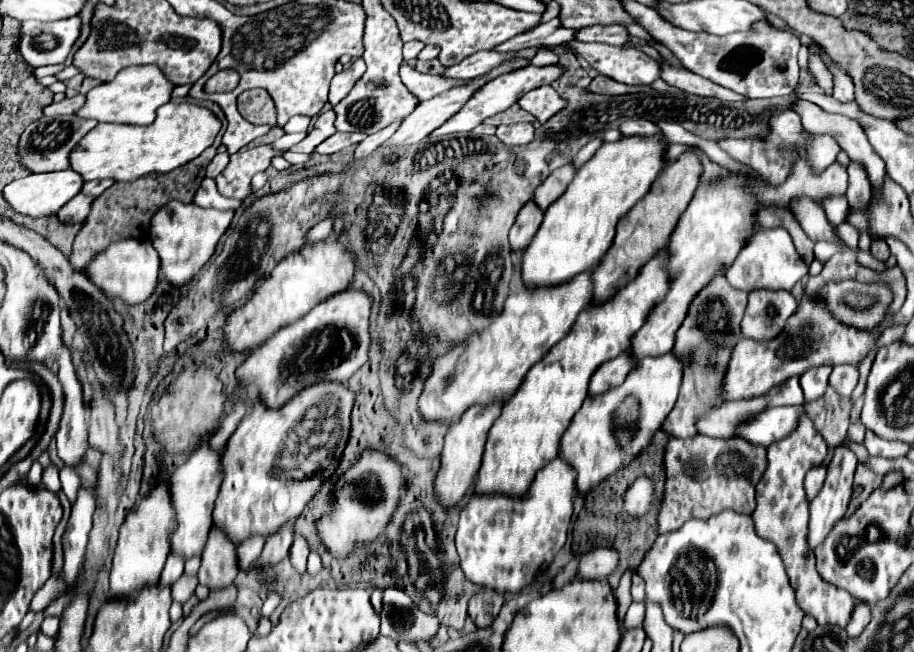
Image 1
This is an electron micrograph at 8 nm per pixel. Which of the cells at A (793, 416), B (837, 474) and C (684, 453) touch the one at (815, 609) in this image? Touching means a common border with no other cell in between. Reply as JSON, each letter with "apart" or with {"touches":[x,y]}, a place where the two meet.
{"A":{"touches":[788,435]},"B":{"touches":[808,528]},"C":{"touches":[759,480]}}

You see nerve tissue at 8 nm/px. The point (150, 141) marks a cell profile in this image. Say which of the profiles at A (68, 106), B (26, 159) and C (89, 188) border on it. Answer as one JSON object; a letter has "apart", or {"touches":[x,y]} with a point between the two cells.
{"A":"apart","B":{"touches":[76,145]},"C":{"touches":[101,179]}}

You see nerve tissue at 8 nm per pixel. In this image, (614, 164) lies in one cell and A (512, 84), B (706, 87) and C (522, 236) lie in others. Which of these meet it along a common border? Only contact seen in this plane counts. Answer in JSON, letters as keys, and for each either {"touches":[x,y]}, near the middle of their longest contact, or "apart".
{"A":"apart","B":"apart","C":{"touches":[534,233]}}

